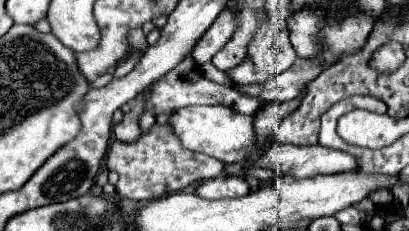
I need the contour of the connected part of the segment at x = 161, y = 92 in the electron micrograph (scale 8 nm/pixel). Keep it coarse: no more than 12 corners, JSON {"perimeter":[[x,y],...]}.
{"perimeter":[[187,56],[153,84],[145,110],[223,104],[251,116],[261,98],[203,78]]}

